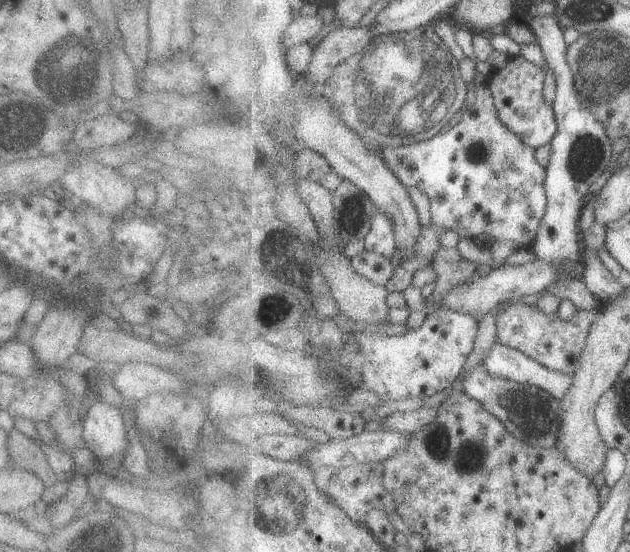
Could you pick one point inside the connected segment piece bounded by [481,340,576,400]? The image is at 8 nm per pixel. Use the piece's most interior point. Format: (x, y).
(504, 361)

